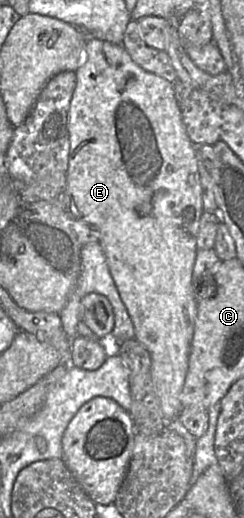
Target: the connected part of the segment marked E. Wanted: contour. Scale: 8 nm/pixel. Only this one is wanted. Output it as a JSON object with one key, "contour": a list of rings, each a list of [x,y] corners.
{"contour":[[[87,37],[80,52],[76,86],[68,110],[69,158],[64,192],[64,211],[73,220],[87,224],[98,233],[99,244],[106,257],[110,274],[134,326],[134,338],[149,352],[151,377],[158,397],[162,415],[167,424],[178,421],[183,410],[181,391],[188,371],[190,344],[197,315],[197,302],[192,289],[192,274],[197,253],[197,237],[203,214],[202,185],[196,146],[190,140],[182,120],[181,110],[175,96],[174,84],[147,72],[138,66],[122,44],[114,44],[95,37]]]}

